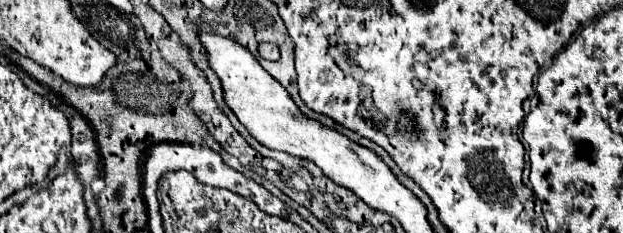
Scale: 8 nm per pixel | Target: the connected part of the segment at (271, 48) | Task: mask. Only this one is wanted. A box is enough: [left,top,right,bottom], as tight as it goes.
[259,42,281,60]

